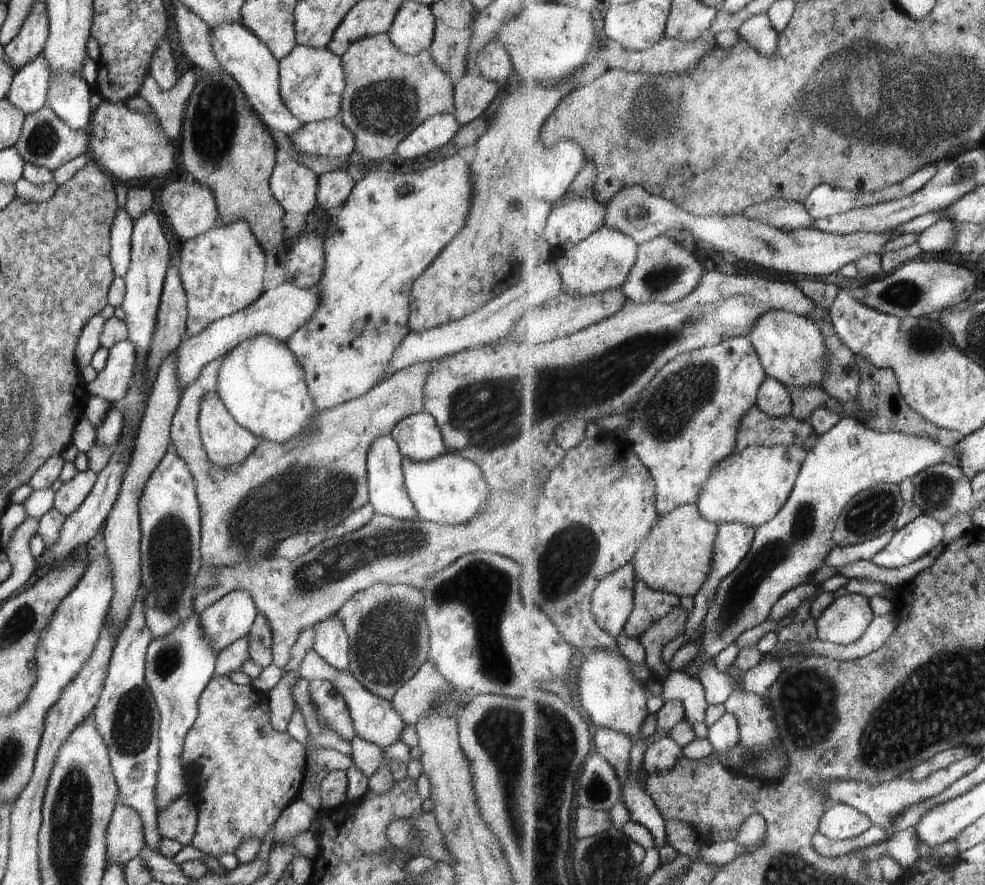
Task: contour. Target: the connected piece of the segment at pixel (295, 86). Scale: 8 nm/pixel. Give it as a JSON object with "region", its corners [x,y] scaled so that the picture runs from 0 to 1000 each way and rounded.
{"region":[[[301,51],[298,56],[283,69],[284,111],[298,133],[308,140],[336,134],[345,127],[347,106],[351,99],[346,63],[328,55]]]}

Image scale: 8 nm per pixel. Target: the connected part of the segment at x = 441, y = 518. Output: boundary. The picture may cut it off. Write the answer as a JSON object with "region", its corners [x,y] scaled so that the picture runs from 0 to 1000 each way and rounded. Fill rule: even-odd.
{"region":[[[453,512],[435,522],[418,522],[410,515],[408,522],[412,556],[430,589],[441,589],[451,593],[471,592],[491,576],[497,565],[497,554],[489,532],[479,522],[464,513]]]}

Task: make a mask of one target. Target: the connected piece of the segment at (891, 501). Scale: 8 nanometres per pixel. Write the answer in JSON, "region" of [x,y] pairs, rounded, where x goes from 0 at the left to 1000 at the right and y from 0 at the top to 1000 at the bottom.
{"region":[[[895,547],[871,558],[855,581],[854,588],[851,588],[850,600],[847,601],[847,615],[856,618],[867,617],[908,599],[918,568],[917,554],[912,547]]]}

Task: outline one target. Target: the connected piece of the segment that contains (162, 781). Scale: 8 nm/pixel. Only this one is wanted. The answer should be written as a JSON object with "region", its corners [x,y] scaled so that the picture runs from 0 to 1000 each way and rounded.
{"region":[[[197,694],[185,703],[175,716],[162,723],[153,723],[148,734],[148,775],[156,786],[161,805],[161,855],[157,906],[163,916],[173,913],[177,905],[190,895],[192,879],[185,866],[185,841],[189,827],[195,823],[201,805],[201,791],[218,758],[219,739],[203,710],[203,696]]]}

